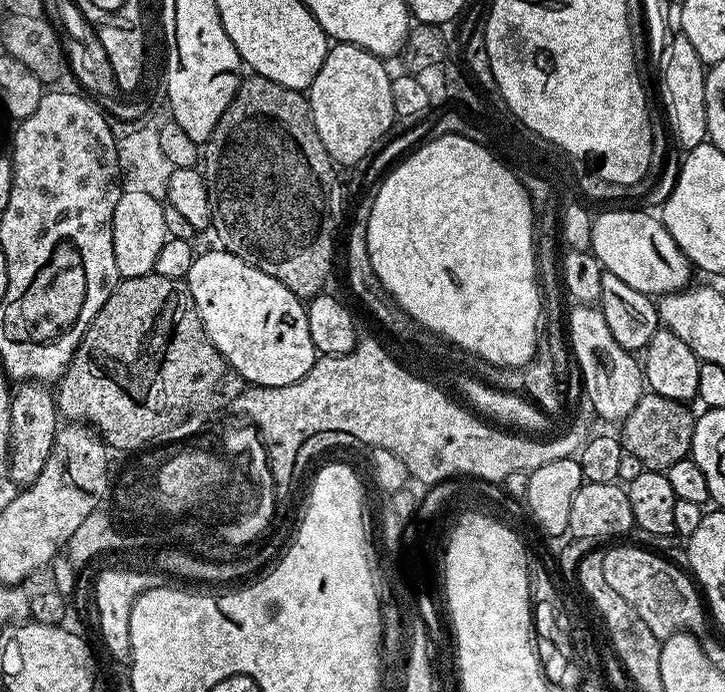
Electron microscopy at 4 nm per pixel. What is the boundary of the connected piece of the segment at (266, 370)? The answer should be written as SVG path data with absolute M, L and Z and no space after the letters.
M215 251L199 253L186 277L204 333L241 381L257 388L298 382L318 358L301 297L233 252Z

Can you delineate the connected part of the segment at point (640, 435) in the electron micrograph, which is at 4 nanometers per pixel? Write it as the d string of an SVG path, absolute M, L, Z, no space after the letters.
M645 391L638 404L622 422L624 451L635 454L648 470L667 470L674 466L674 462L689 459L696 416L688 408L691 407L685 401L662 398L657 392Z

